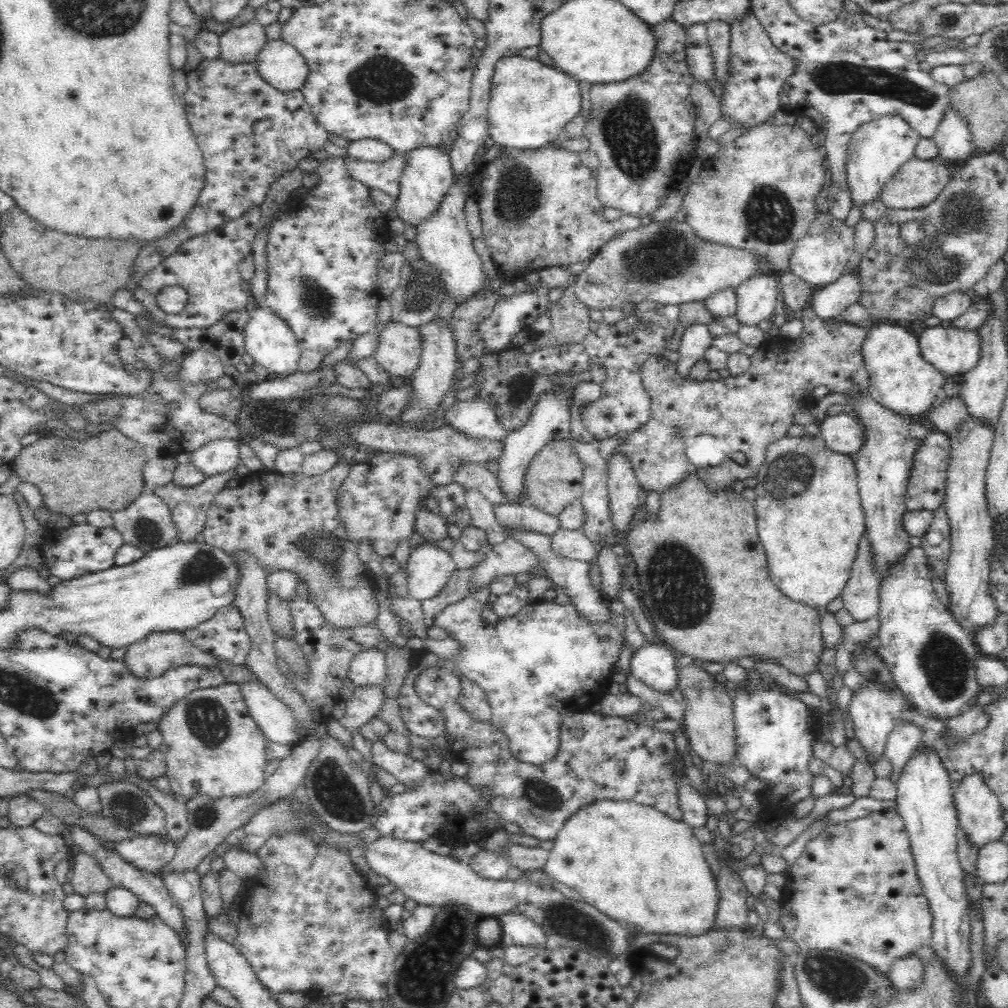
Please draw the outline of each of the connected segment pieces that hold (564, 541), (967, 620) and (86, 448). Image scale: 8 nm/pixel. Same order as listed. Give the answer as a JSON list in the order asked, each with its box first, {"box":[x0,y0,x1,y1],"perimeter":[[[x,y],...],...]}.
[{"box":[552,529,598,564],"perimeter":[[[582,529],[558,530],[556,535],[552,535],[552,548],[560,556],[589,564],[596,559],[598,550]]]},{"box":[945,415,1000,644],"perimeter":[[[972,415],[961,426],[957,437],[949,438],[951,444],[950,464],[947,470],[946,509],[952,527],[952,550],[945,573],[945,584],[950,594],[952,617],[971,636],[974,644],[980,630],[992,628],[1000,614],[989,585],[990,557],[994,552],[997,534],[995,523],[988,515],[986,501],[986,466],[995,437],[994,427],[976,421]]]},{"box":[13,426,152,518],"perimeter":[[[113,426],[110,430],[96,431],[96,436],[79,441],[76,448],[65,448],[66,456],[60,459],[53,457],[48,448],[46,437],[39,438],[23,447],[13,460],[13,466],[20,481],[39,489],[51,514],[58,511],[72,518],[97,509],[118,511],[134,504],[145,491],[143,468],[152,452]]]}]

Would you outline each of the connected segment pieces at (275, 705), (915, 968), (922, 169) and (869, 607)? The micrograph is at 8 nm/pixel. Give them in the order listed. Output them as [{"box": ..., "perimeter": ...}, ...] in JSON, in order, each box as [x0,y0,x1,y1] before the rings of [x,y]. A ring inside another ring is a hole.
[{"box":[238,678,300,745],"perimeter":[[[259,678],[238,683],[248,712],[268,741],[278,745],[290,745],[300,741],[294,729],[294,716],[286,706]]]},{"box":[885,952,923,989],"perimeter":[[[915,952],[900,956],[892,960],[892,964],[885,973],[896,989],[914,989],[921,984],[923,978],[923,966]]]},{"box":[878,157,953,208],"perimeter":[[[913,157],[884,182],[878,199],[887,208],[920,208],[932,202],[950,180],[953,170],[935,160]]]},{"box":[843,538,880,622],"perimeter":[[[866,538],[859,542],[858,556],[844,590],[843,606],[858,622],[876,615],[879,611],[880,579],[873,572],[870,543]]]}]

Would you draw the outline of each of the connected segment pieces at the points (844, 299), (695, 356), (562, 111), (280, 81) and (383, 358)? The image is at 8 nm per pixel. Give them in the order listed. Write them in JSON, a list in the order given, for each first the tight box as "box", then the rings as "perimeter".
[{"box":[809,272,860,319],"perimeter":[[[844,272],[832,284],[824,285],[820,290],[814,291],[809,304],[820,318],[836,319],[836,316],[847,306],[858,303],[860,294],[860,283],[858,283],[856,272]]]},{"box":[675,324,713,376],"perimeter":[[[690,324],[682,332],[681,345],[677,352],[679,359],[675,362],[677,371],[686,376],[695,362],[703,358],[708,347],[712,345],[713,335],[707,324]]]},{"box":[487,55,582,151],"perimeter":[[[520,55],[503,58],[495,66],[487,110],[491,142],[526,151],[547,147],[564,133],[565,126],[580,112],[582,100],[578,79],[540,60]]]},{"box":[255,39,310,92],"perimeter":[[[281,39],[269,40],[255,63],[264,81],[281,92],[301,91],[310,76],[307,60]]]},{"box":[373,321,422,383],"perimeter":[[[390,321],[379,334],[379,345],[373,358],[396,381],[409,383],[418,368],[422,349],[417,327]]]}]

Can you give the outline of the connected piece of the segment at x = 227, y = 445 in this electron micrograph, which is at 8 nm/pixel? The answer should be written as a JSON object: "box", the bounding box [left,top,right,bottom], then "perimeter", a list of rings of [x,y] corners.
{"box":[190,438,240,477],"perimeter":[[[220,438],[192,451],[190,462],[207,477],[228,472],[240,464],[238,457],[239,438]]]}

